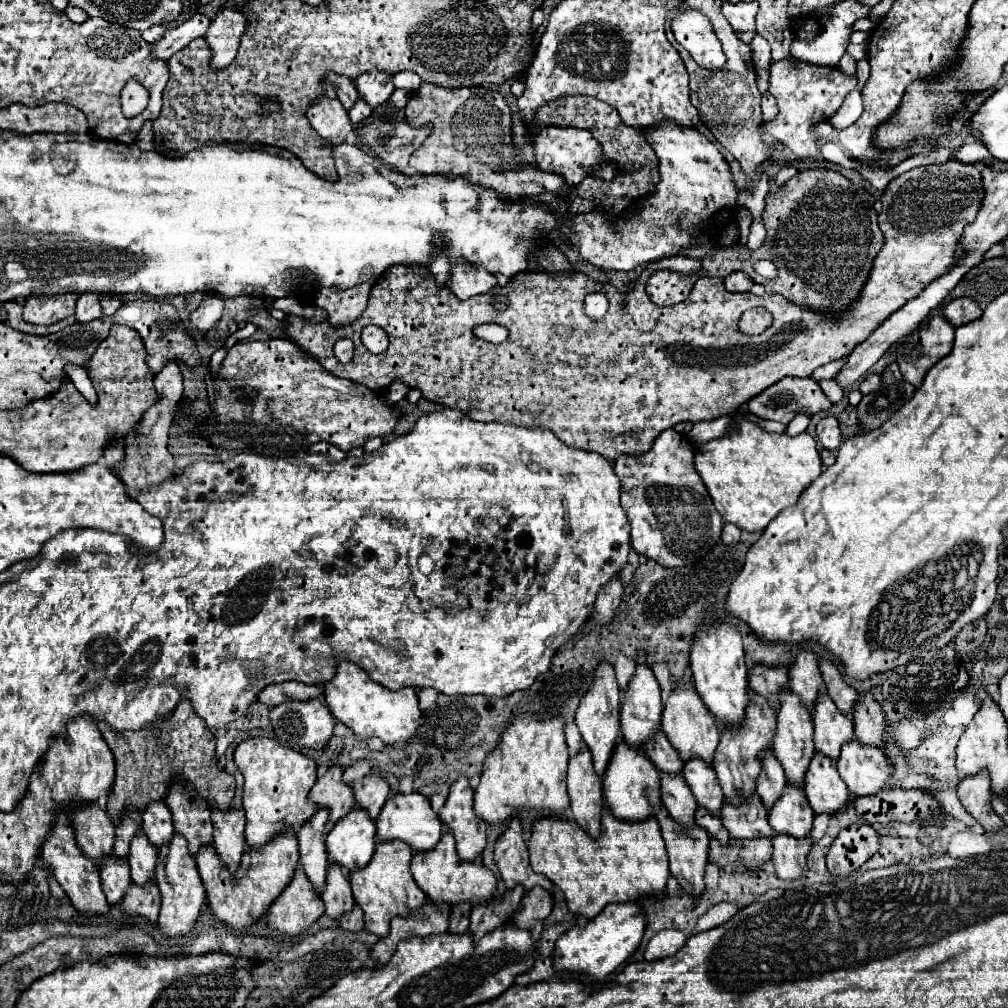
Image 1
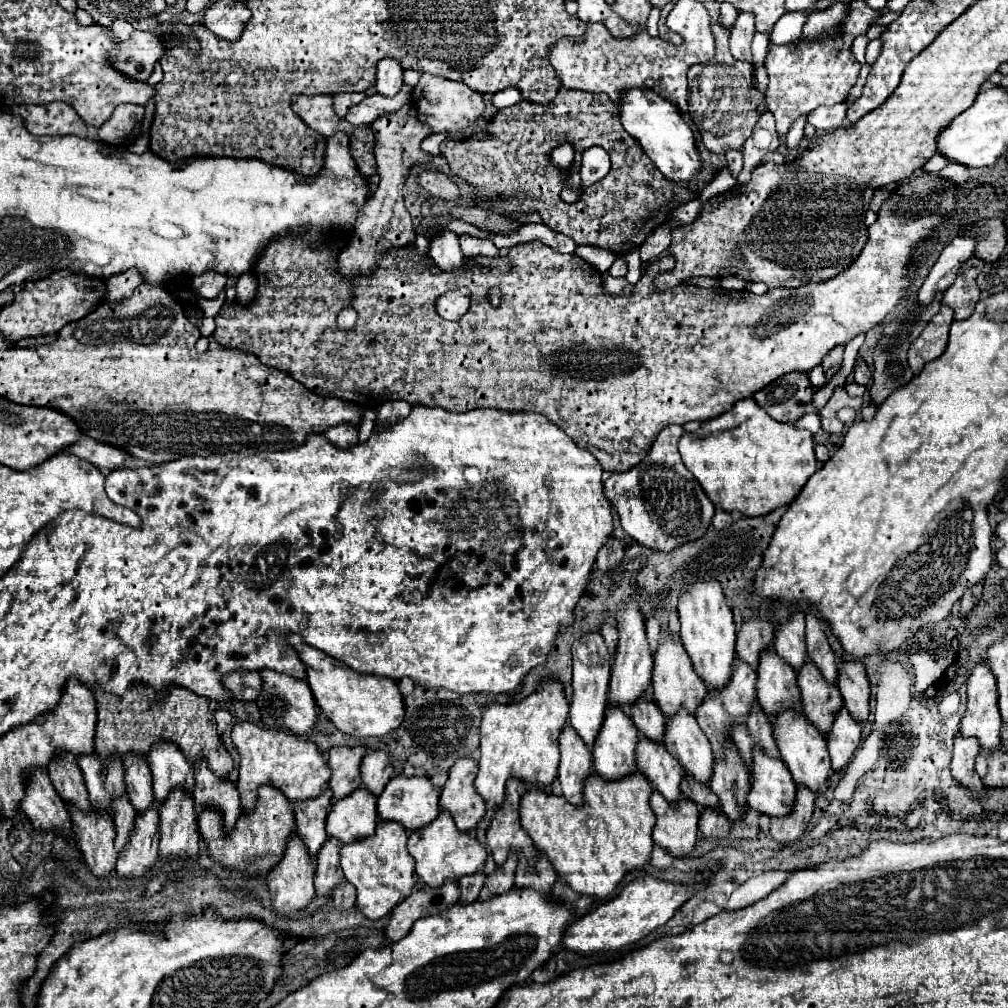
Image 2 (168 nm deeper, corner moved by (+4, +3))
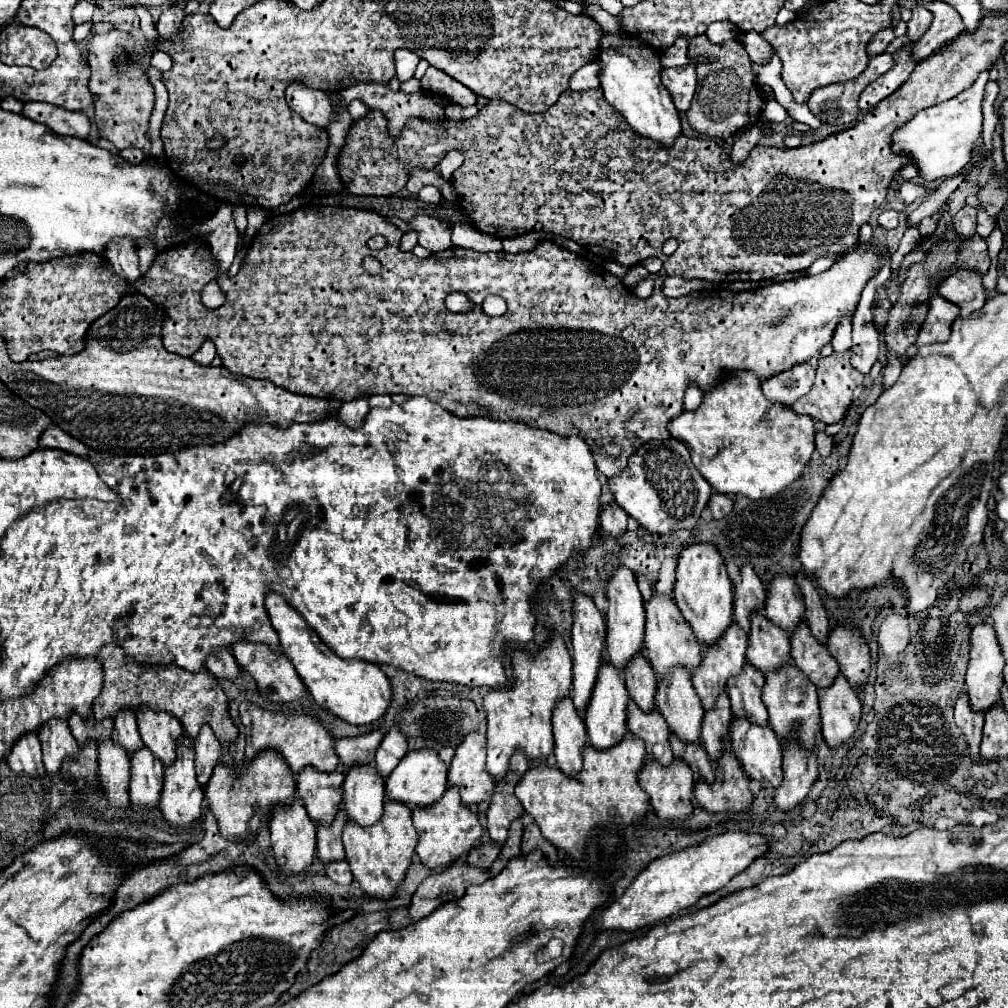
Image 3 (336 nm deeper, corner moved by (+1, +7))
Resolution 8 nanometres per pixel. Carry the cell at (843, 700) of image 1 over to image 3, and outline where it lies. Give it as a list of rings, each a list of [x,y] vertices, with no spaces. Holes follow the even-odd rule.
[[[803,574],[797,576],[797,584],[805,596],[805,618],[807,618],[807,624],[813,632],[813,636],[821,642],[821,644],[827,644],[827,636],[831,632],[831,626],[827,622],[827,614],[825,614],[825,608],[823,608],[823,602],[821,602],[821,596],[819,592],[815,590],[813,582],[809,578],[805,578]]]

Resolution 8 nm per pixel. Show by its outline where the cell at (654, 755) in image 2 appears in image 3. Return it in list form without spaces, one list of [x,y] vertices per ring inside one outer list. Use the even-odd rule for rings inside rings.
[[[633,700],[629,702],[629,732],[647,744],[647,758],[669,766],[673,764],[673,752],[669,744],[669,728],[663,716],[655,708],[653,712],[641,712]]]

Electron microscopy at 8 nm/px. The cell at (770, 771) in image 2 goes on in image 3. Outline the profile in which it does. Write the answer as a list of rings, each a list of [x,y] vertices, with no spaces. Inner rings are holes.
[[[733,720],[731,724],[731,744],[733,744],[733,754],[745,768],[745,774],[751,780],[757,780],[761,788],[765,790],[775,790],[781,786],[783,780],[783,750],[779,738],[773,734],[769,726],[757,726],[747,720]]]

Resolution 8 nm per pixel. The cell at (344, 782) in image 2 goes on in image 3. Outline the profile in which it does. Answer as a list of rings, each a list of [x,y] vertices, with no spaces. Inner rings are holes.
[[[375,730],[363,736],[355,736],[355,738],[339,738],[335,742],[335,752],[345,772],[353,766],[373,764],[373,756],[381,740],[383,740],[383,730]]]

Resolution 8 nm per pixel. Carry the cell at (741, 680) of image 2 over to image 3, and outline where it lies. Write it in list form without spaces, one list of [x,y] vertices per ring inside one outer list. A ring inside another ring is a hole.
[[[729,626],[719,642],[703,652],[703,662],[695,670],[693,686],[701,698],[703,710],[711,710],[727,686],[727,680],[739,676],[747,666],[747,634],[737,626]]]

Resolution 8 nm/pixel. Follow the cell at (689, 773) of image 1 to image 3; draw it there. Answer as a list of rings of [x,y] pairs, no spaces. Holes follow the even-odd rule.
[[[673,668],[673,672],[657,686],[657,706],[663,714],[669,730],[683,742],[701,742],[703,706],[689,674],[683,668]]]

